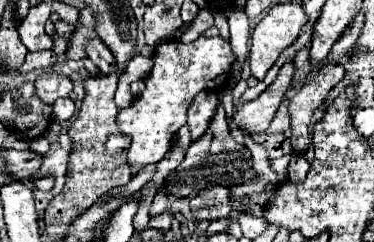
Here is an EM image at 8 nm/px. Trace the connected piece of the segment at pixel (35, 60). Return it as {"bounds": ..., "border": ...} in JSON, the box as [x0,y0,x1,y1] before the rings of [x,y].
{"bounds":[18,51,56,73],"border":[[[38,51],[38,53],[28,53],[24,65],[18,67],[18,73],[30,73],[34,69],[50,69],[56,63],[56,55],[52,51]]]}

